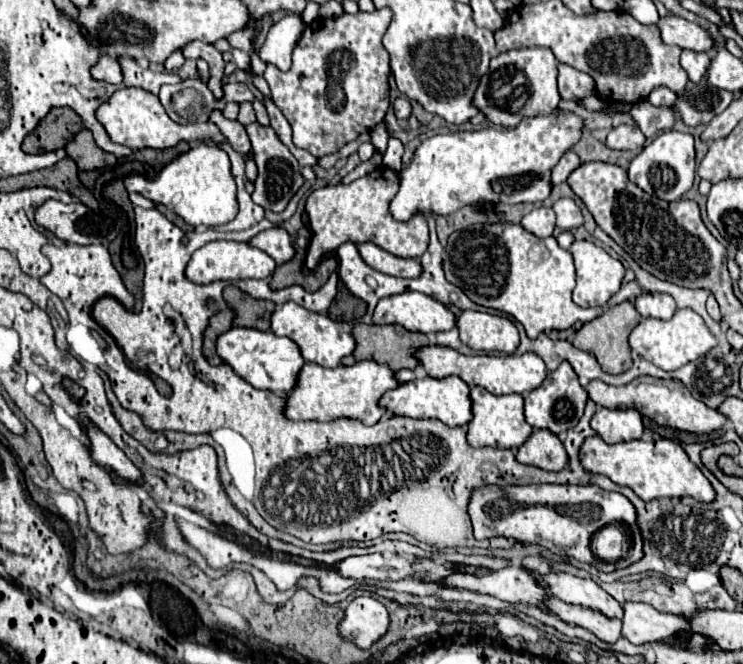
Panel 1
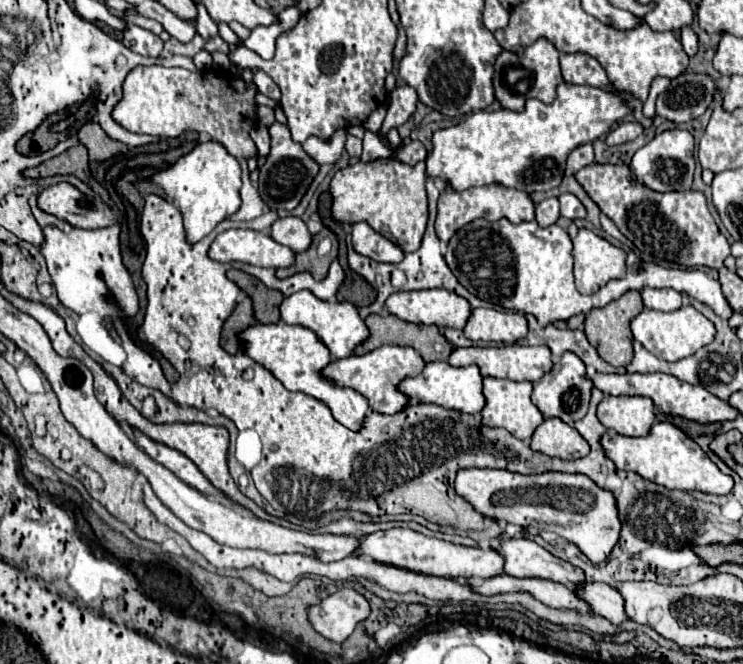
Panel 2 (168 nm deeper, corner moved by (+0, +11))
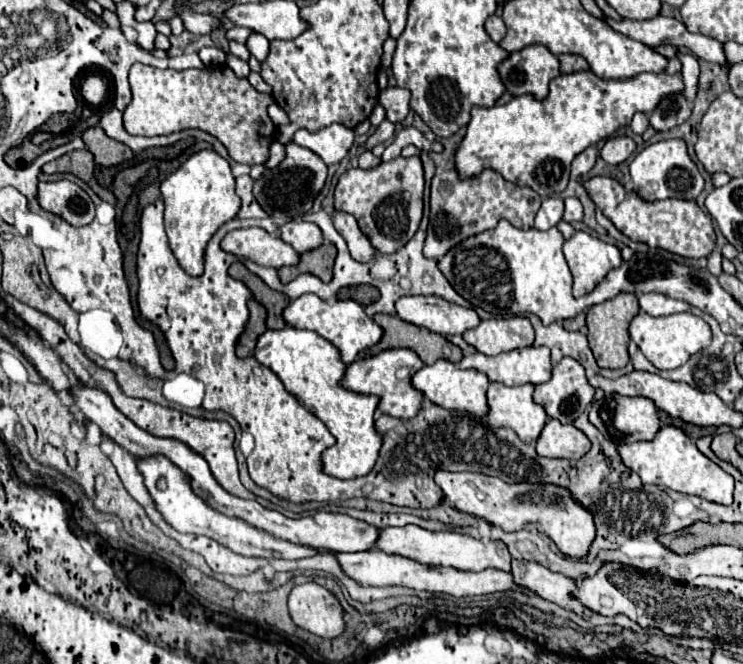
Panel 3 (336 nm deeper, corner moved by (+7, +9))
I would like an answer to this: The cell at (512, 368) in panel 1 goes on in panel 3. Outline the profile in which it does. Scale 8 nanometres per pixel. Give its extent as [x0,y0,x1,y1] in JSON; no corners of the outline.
[457,346,551,386]

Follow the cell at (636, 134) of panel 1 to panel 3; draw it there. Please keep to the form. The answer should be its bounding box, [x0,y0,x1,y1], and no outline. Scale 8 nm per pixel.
[601,136,637,164]

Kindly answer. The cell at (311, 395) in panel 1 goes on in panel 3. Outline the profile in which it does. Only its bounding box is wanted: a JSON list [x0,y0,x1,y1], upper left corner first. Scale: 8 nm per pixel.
[343,350,423,418]

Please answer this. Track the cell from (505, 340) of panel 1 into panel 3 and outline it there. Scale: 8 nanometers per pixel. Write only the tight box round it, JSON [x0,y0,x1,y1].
[463,316,533,354]

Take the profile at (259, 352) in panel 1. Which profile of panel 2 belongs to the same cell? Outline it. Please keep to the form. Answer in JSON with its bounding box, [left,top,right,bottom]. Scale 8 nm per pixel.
[240,322,370,432]

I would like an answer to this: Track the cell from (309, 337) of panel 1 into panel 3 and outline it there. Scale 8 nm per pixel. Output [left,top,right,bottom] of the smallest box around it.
[283,294,383,364]

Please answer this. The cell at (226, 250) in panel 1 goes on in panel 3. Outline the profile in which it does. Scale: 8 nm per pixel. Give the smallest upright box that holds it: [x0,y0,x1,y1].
[221,228,299,268]

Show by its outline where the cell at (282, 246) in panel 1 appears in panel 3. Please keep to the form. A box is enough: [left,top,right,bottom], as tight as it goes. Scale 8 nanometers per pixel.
[279,220,321,254]

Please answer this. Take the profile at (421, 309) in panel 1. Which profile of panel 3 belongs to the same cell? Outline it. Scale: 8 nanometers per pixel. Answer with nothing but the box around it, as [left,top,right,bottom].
[395,296,481,336]

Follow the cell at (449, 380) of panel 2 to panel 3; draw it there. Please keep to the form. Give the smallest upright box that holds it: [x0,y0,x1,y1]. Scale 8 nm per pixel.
[411,360,489,416]

